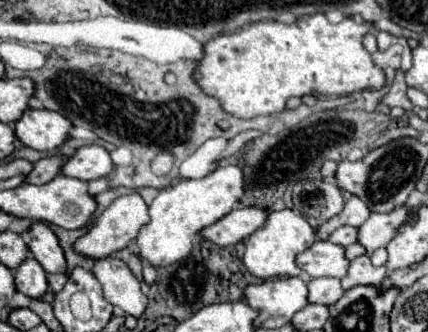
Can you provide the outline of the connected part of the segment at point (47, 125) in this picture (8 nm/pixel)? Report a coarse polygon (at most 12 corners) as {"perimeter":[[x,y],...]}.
{"perimeter":[[28,109],[16,121],[26,147],[56,151],[72,123],[48,109]]}

